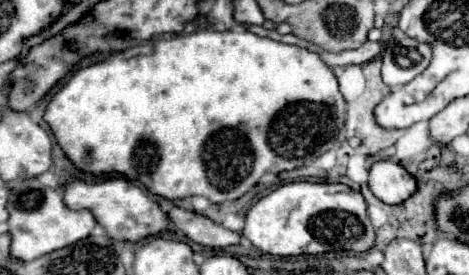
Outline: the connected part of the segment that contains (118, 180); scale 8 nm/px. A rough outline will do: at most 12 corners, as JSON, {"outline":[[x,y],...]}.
{"outline":[[123,176],[63,184],[113,240],[167,230],[165,212]]}

